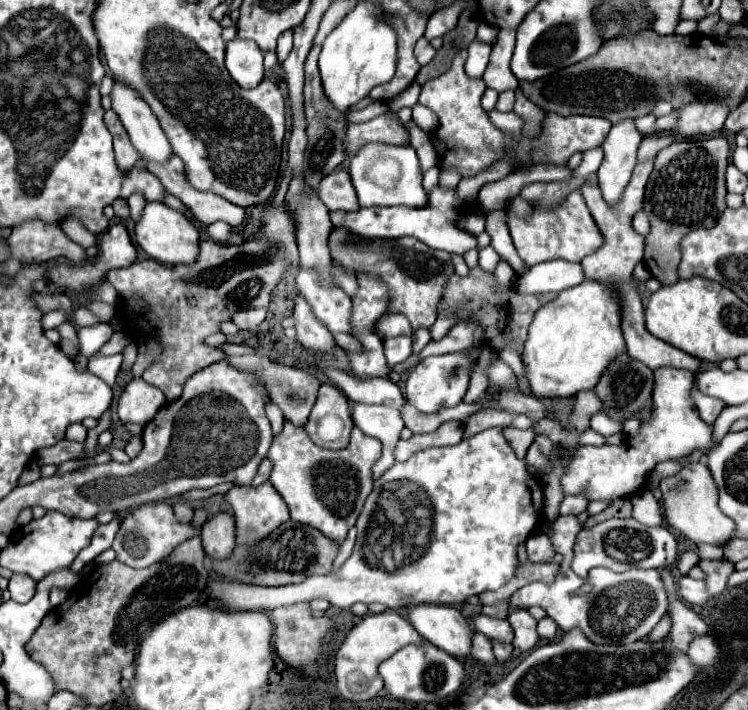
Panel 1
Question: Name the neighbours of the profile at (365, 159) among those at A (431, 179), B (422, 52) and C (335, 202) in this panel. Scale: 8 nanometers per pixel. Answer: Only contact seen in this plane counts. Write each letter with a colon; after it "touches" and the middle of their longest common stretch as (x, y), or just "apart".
A: touches (422, 184)
B: apart
C: touches (354, 188)

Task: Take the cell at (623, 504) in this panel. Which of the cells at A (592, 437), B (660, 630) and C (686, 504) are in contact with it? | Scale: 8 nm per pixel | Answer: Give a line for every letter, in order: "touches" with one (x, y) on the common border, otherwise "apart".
A: apart
B: apart
C: apart

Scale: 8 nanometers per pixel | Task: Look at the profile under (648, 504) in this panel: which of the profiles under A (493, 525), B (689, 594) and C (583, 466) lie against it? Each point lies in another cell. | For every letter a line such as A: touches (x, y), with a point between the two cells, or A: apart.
A: apart
B: apart
C: touches (638, 490)

